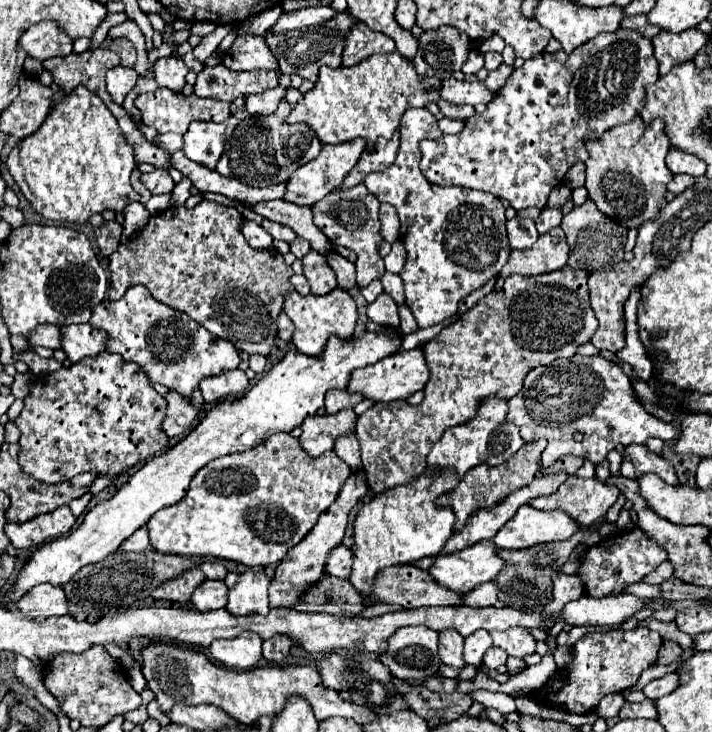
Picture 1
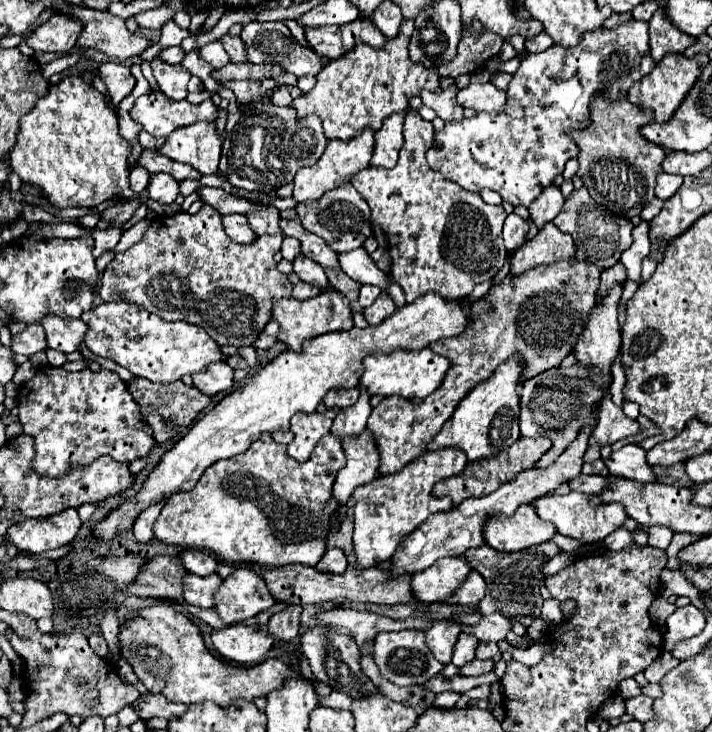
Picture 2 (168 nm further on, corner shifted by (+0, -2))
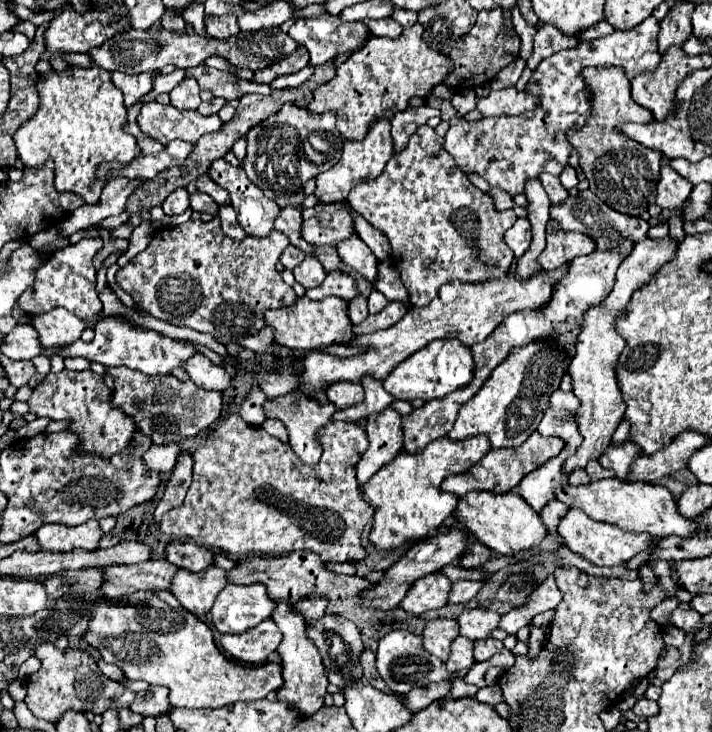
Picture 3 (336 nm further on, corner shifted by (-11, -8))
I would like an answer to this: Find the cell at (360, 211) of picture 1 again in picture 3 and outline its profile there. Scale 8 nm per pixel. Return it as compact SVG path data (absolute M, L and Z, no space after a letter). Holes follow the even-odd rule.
M331 202L331 204L317 204L315 208L303 208L303 238L315 246L337 246L339 240L355 234L353 224L353 208L347 202Z

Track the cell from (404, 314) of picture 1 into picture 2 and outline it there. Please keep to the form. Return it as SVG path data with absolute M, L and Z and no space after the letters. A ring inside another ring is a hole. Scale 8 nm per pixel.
M390 278L390 286L388 286L388 290L386 290L386 292L388 292L388 296L390 296L390 298L396 302L396 306L398 306L398 308L402 308L402 306L406 304L402 288L400 288L400 286L398 286L398 284L396 284L392 278Z

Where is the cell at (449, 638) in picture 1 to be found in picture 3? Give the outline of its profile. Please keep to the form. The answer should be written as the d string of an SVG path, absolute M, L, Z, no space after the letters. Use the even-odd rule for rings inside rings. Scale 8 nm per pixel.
M449 618L429 620L423 630L423 648L437 656L439 660L447 662L447 656L451 652L451 640L455 640L455 636L459 636L457 620Z

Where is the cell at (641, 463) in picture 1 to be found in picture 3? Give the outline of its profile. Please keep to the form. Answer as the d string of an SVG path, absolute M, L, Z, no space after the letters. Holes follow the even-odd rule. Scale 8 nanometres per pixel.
M623 442L621 446L607 448L607 452L602 454L598 461L604 468L613 468L617 478L625 478L627 472L631 470L631 460L635 460L637 456L641 456L639 446L635 442L627 442L627 444Z

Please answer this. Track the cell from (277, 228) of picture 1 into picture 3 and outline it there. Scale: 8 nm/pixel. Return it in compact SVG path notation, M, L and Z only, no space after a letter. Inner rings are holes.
M223 158L221 160L215 160L207 172L221 188L225 188L231 196L231 206L235 208L237 212L237 220L239 224L243 226L243 230L249 234L249 236L269 236L271 230L273 230L273 222L275 222L275 216L279 216L281 208L275 204L275 200L267 198L243 172L243 168L235 168L231 166L229 162L225 162Z

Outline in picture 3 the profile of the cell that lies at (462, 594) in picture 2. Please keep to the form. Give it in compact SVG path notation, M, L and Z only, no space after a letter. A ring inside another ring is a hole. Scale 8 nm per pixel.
M459 580L453 584L451 594L449 594L449 602L457 602L457 604L465 604L471 602L479 590L485 586L485 582L469 582L469 580Z

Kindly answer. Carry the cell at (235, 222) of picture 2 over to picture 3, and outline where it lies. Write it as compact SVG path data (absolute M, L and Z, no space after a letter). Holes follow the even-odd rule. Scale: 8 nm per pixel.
M223 206L219 210L219 218L221 218L221 226L223 226L223 232L229 236L229 238L235 238L235 240L243 240L247 234L245 230L239 226L237 222L237 216L235 216L235 210L231 206Z

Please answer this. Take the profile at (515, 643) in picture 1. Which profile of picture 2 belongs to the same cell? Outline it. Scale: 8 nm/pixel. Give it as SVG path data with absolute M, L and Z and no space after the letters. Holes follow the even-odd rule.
M494 612L490 616L482 616L478 624L462 624L460 628L462 632L468 632L482 642L500 642L506 638L506 632L510 632L510 620L504 618L500 612Z

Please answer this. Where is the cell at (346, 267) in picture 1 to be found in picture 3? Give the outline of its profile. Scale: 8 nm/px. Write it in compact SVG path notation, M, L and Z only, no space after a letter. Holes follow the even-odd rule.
M283 208L281 210L281 214L277 216L277 220L275 220L275 230L279 230L279 232L283 232L287 238L289 238L289 242L293 244L293 246L297 246L297 248L301 248L305 254L311 254L311 256L315 256L315 246L311 246L311 244L307 244L305 240L303 240L303 236L301 236L301 226L303 226L303 218L301 218L301 212L297 210L297 208Z

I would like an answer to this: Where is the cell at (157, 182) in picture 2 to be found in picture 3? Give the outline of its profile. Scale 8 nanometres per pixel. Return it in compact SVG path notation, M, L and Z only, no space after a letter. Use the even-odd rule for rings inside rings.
M185 188L173 190L173 192L165 198L165 202L163 202L161 208L165 210L167 216L183 214L183 212L189 208L189 194L187 194L187 190L185 190Z

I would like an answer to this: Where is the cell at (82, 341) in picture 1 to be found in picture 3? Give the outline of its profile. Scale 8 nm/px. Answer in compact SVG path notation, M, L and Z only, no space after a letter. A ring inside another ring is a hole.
M53 308L43 316L35 316L33 326L39 332L39 342L47 350L65 348L67 344L73 344L81 338L81 332L87 328L81 318L67 312L65 308Z

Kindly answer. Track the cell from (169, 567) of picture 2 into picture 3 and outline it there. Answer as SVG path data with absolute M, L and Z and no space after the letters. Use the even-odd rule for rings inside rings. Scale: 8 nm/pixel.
M147 560L131 566L107 566L103 594L111 600L125 600L139 590L171 590L171 580L179 568L169 560Z

